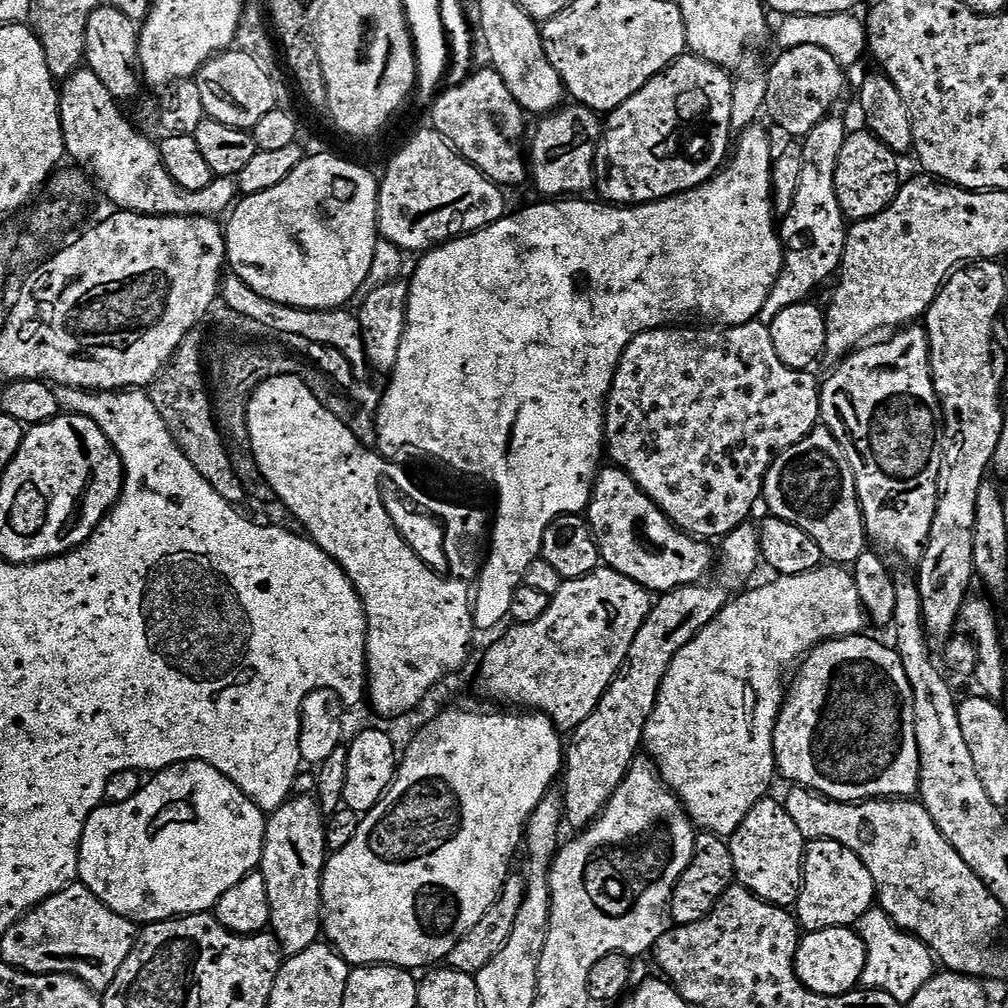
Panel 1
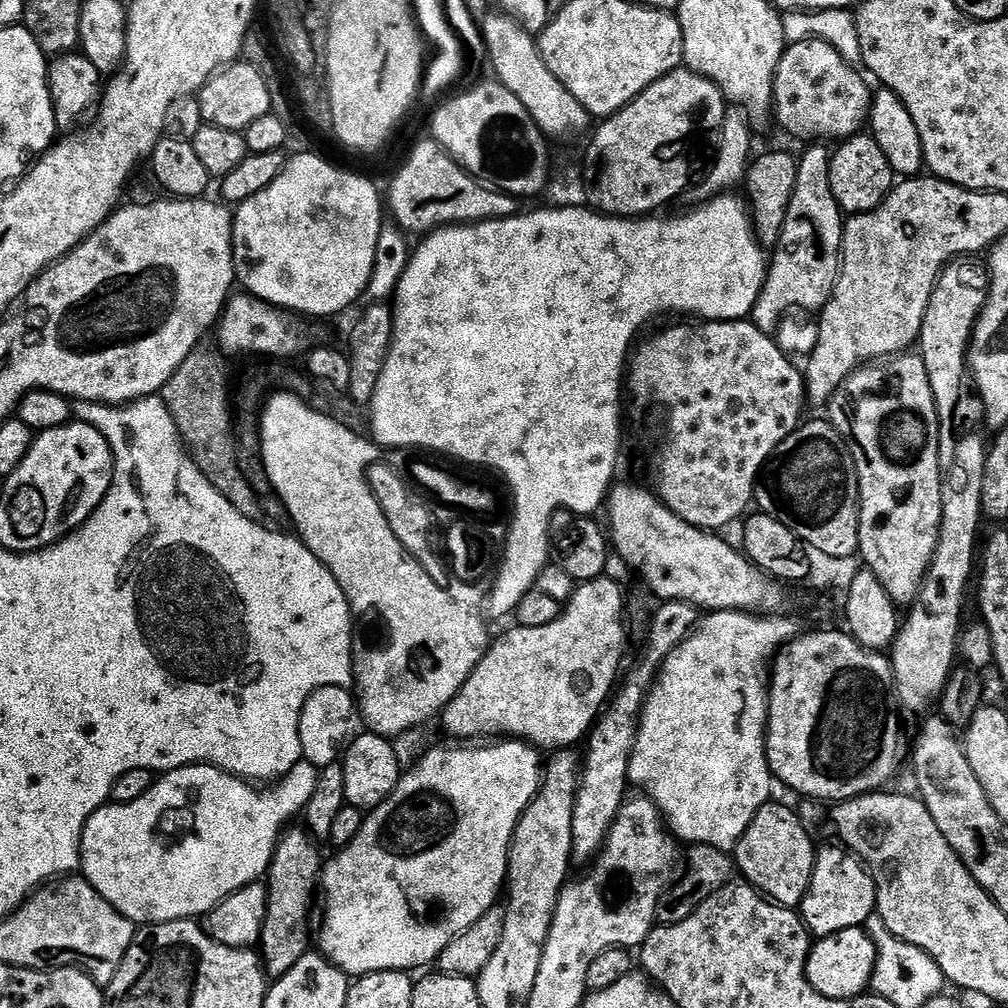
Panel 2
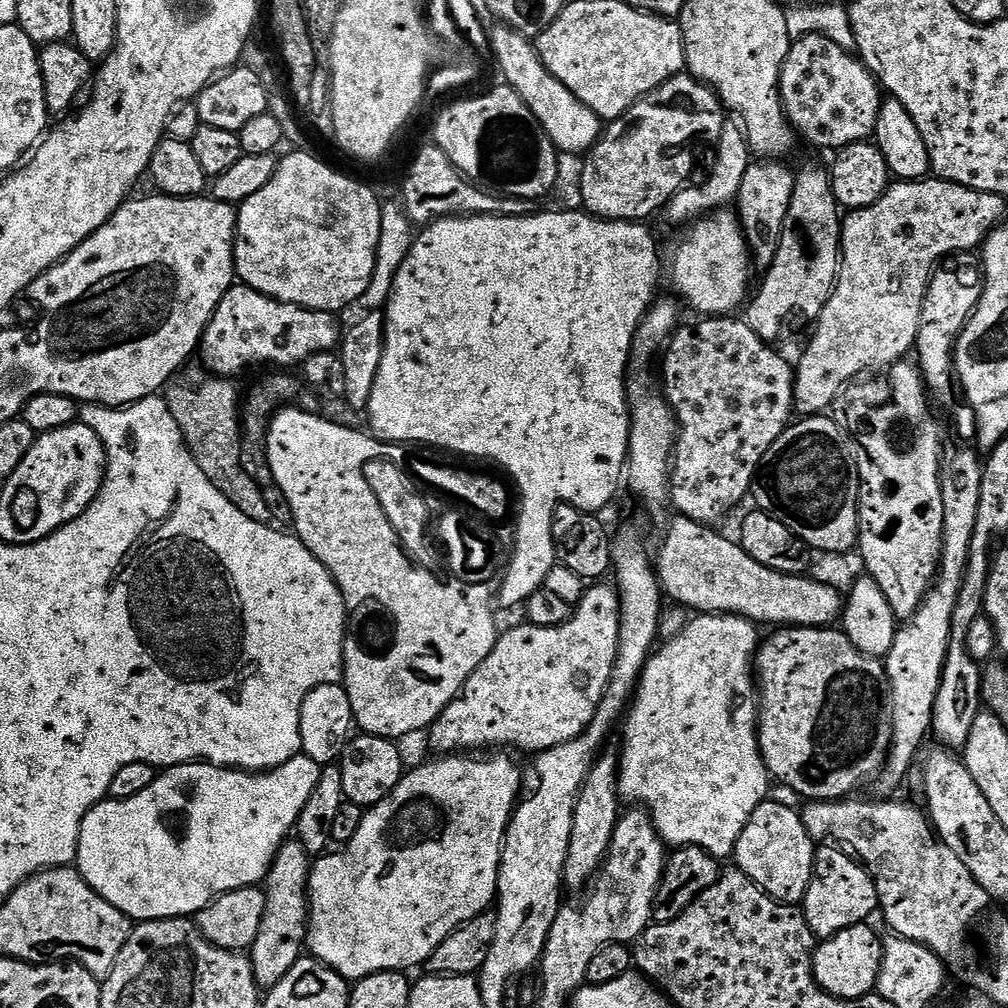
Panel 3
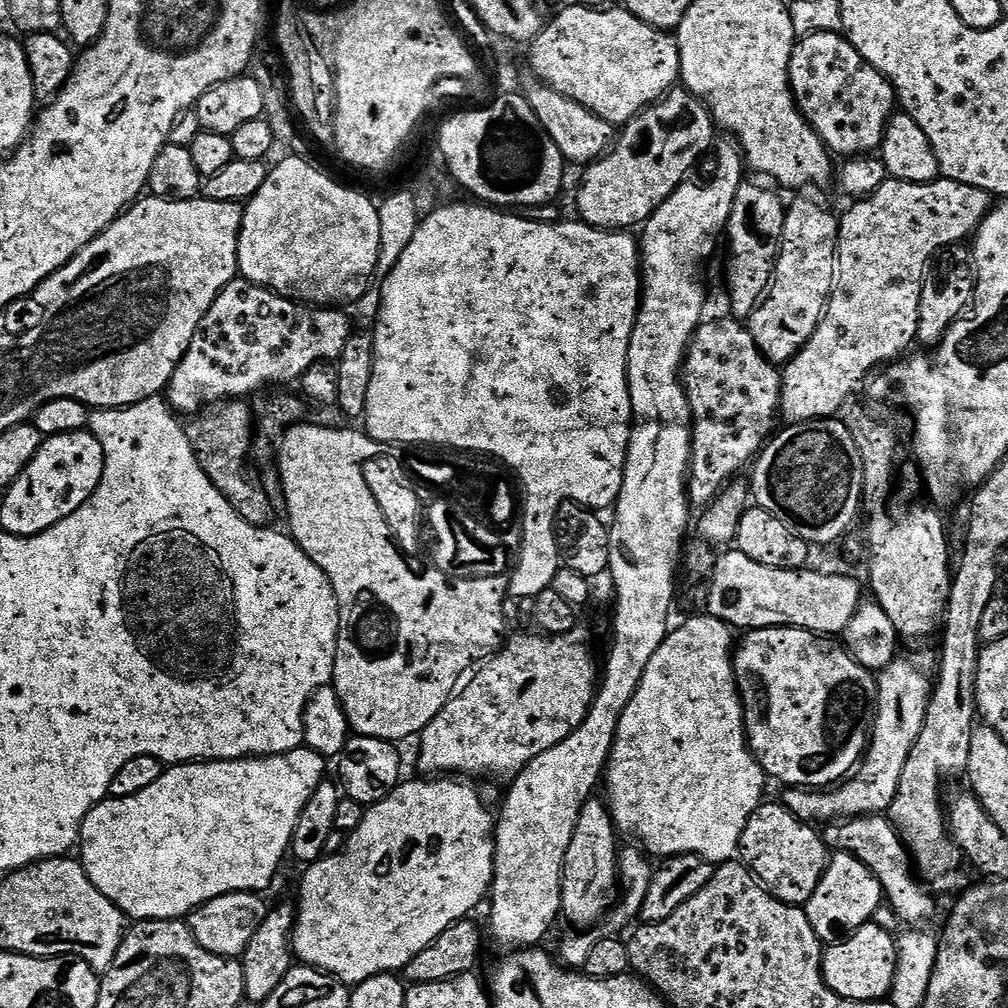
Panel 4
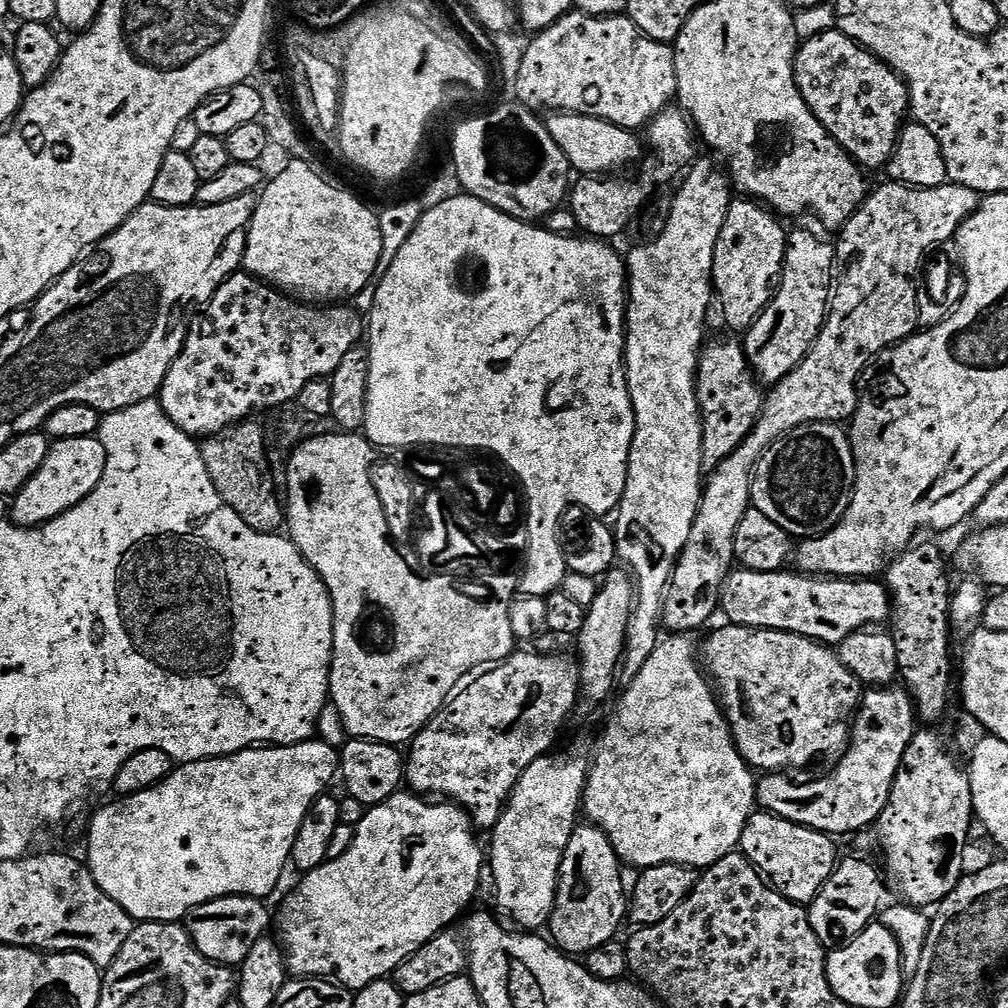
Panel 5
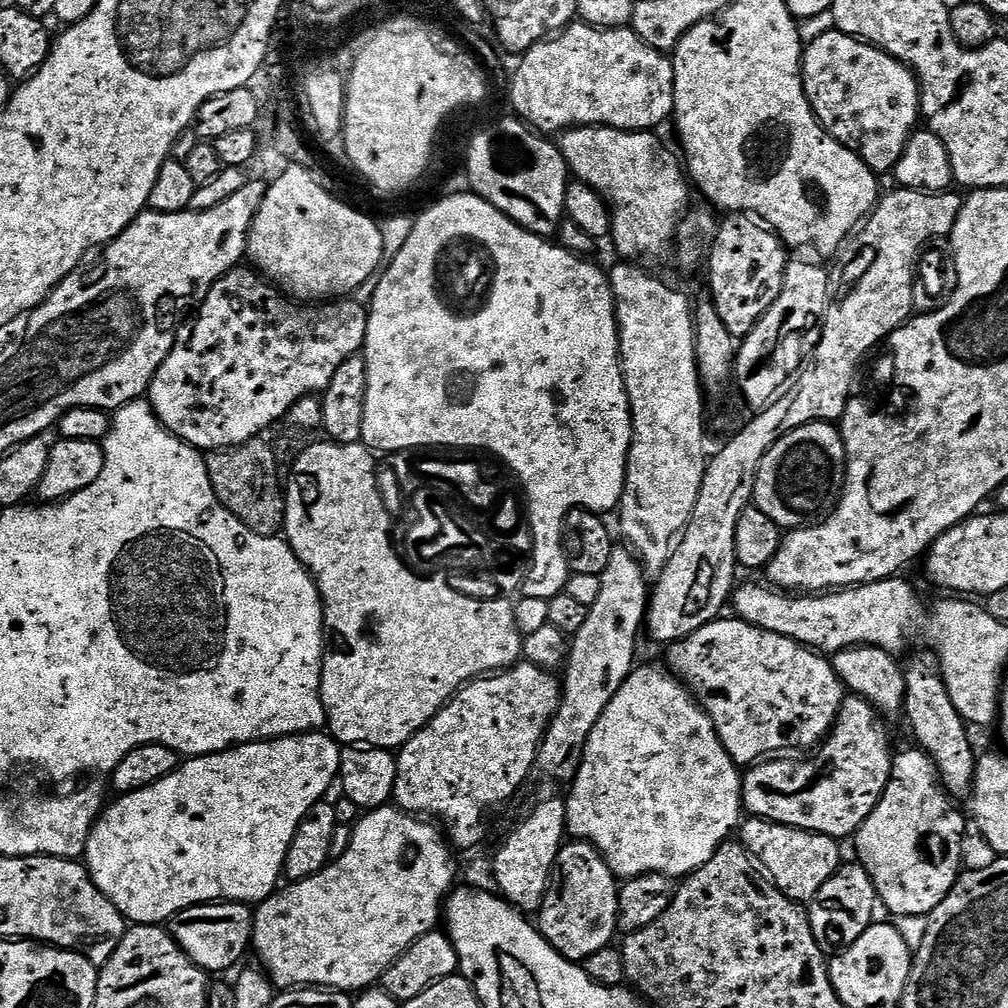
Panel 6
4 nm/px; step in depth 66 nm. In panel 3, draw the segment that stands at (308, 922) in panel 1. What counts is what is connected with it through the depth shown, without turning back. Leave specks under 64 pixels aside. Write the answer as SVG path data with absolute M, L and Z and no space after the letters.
M292 838L283 844L274 858L266 877L266 910L262 926L258 926L258 938L254 938L250 949L250 959L256 984L262 990L271 990L290 974L290 970L306 952L308 922L310 919L310 897L308 876L312 872L313 861L308 851Z

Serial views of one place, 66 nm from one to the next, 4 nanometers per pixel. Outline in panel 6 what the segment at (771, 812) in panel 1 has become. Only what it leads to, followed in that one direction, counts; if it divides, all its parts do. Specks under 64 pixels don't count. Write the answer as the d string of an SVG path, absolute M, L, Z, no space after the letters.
M745 819L739 825L738 840L776 883L778 890L797 902L813 900L818 890L822 890L822 886L826 886L826 882L830 882L832 875L842 866L840 848L836 845L839 843L833 837L776 824L772 820Z

